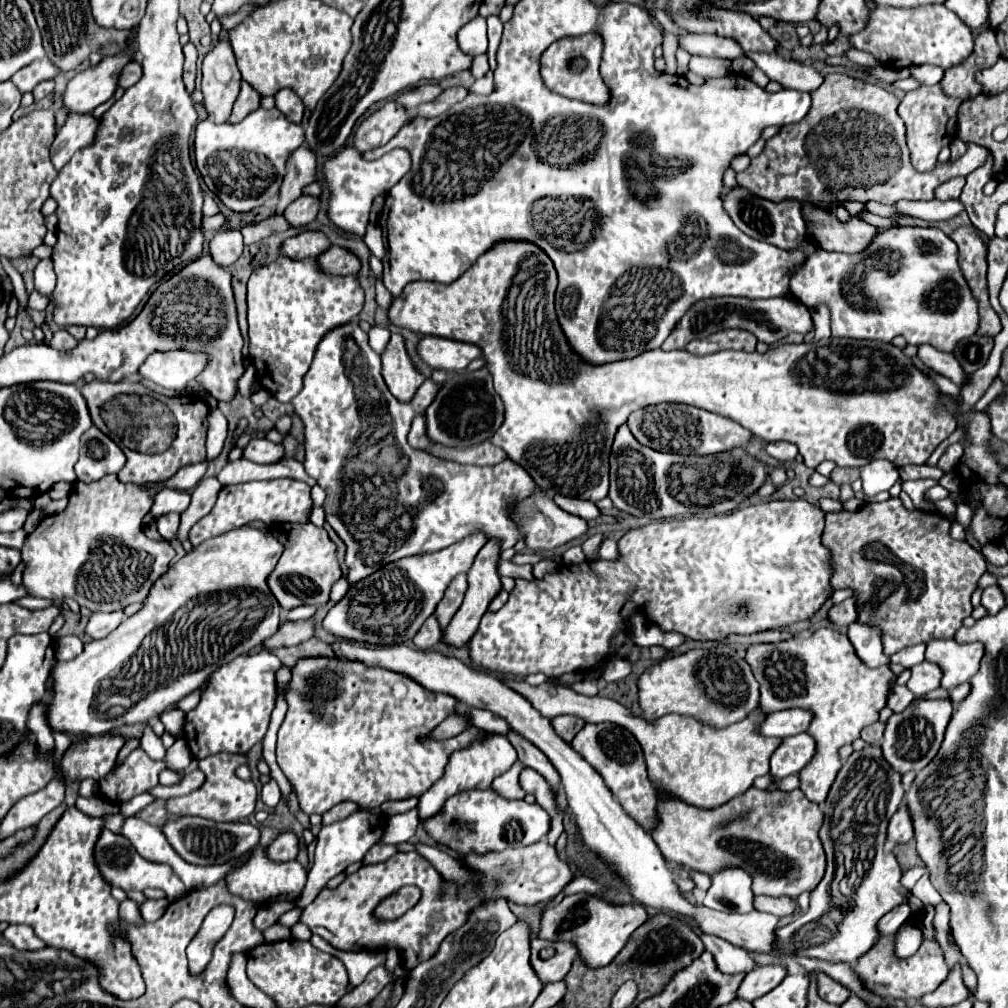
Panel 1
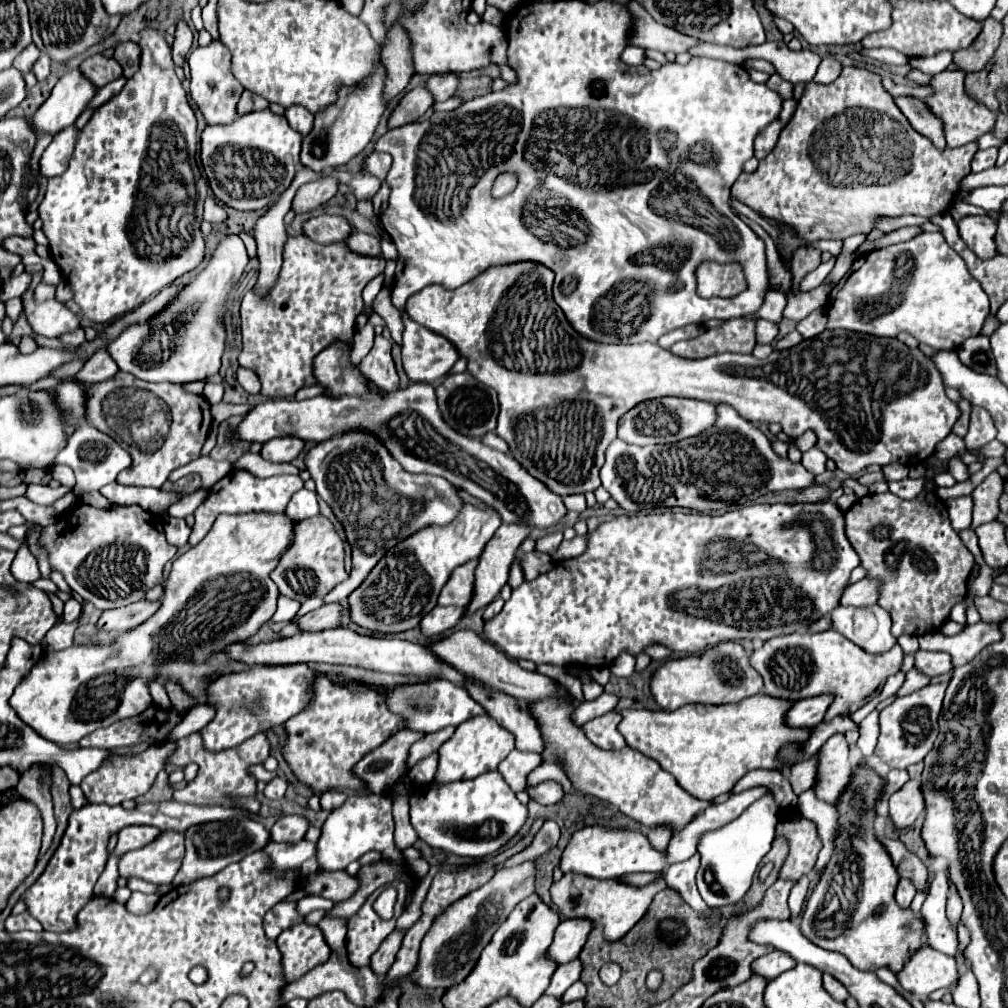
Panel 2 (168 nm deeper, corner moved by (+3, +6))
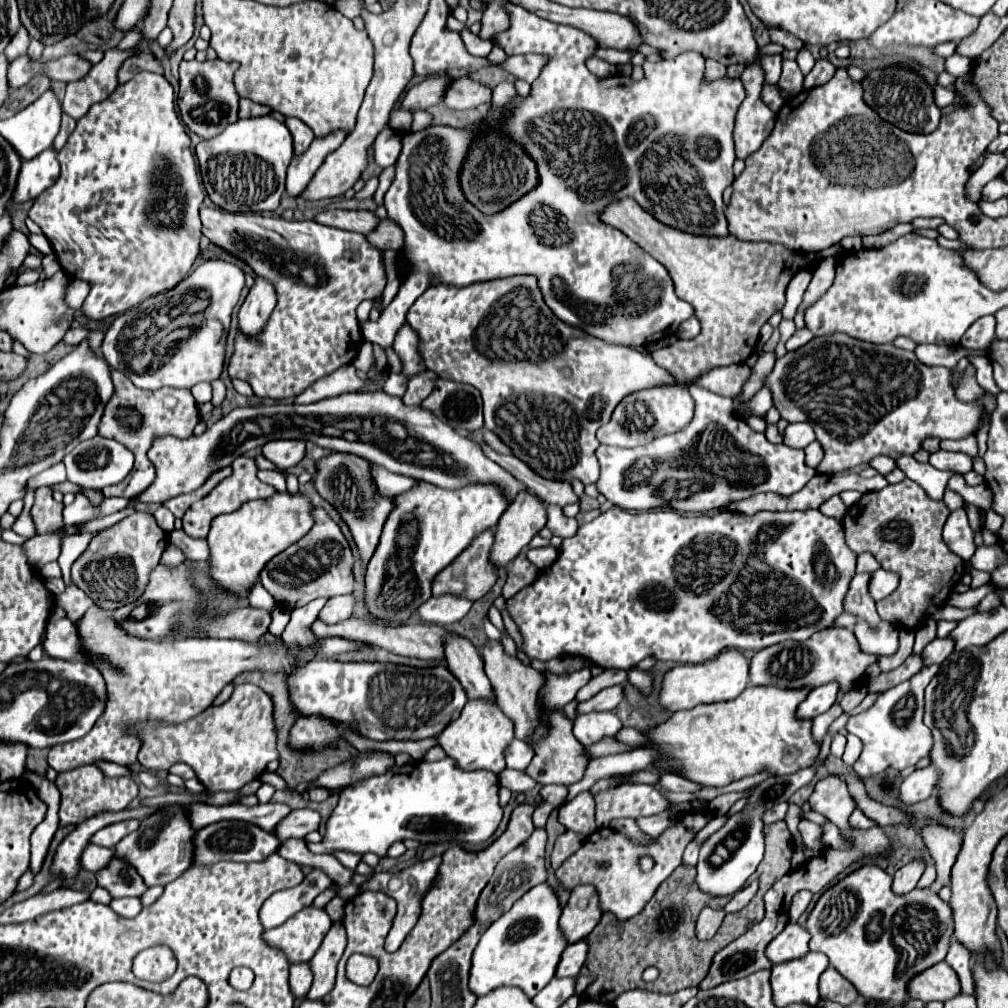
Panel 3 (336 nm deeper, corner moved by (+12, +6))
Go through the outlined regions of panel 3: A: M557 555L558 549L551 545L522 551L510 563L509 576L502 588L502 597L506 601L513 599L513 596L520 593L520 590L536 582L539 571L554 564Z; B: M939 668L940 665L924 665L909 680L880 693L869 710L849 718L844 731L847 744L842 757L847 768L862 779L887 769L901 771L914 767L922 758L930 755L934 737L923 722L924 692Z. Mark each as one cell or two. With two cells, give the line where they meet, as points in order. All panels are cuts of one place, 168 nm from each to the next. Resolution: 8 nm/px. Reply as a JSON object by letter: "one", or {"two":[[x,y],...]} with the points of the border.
{"A":{"two":[[525,550],[526,557],[540,570]]},"B":{"two":[[845,733],[849,732],[856,735],[861,742],[861,751],[851,768]]}}

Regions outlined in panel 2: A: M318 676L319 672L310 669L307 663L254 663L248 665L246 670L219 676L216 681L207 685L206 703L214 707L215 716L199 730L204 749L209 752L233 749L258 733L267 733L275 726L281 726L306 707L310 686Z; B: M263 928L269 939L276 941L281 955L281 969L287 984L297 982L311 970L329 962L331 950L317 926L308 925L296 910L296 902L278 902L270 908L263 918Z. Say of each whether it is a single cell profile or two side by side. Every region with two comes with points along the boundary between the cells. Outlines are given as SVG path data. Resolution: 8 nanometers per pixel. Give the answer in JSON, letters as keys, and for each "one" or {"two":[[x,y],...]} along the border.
{"A":"one","B":{"two":[[304,922],[301,921],[291,925],[276,940]]}}

